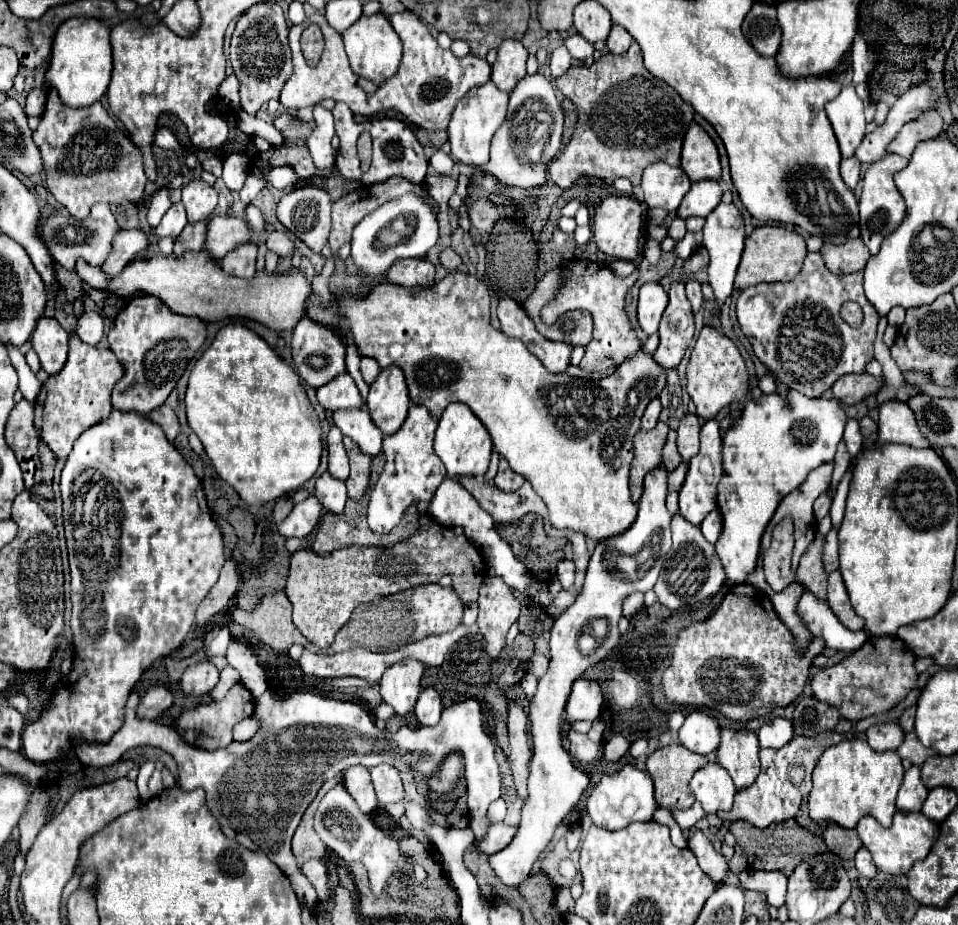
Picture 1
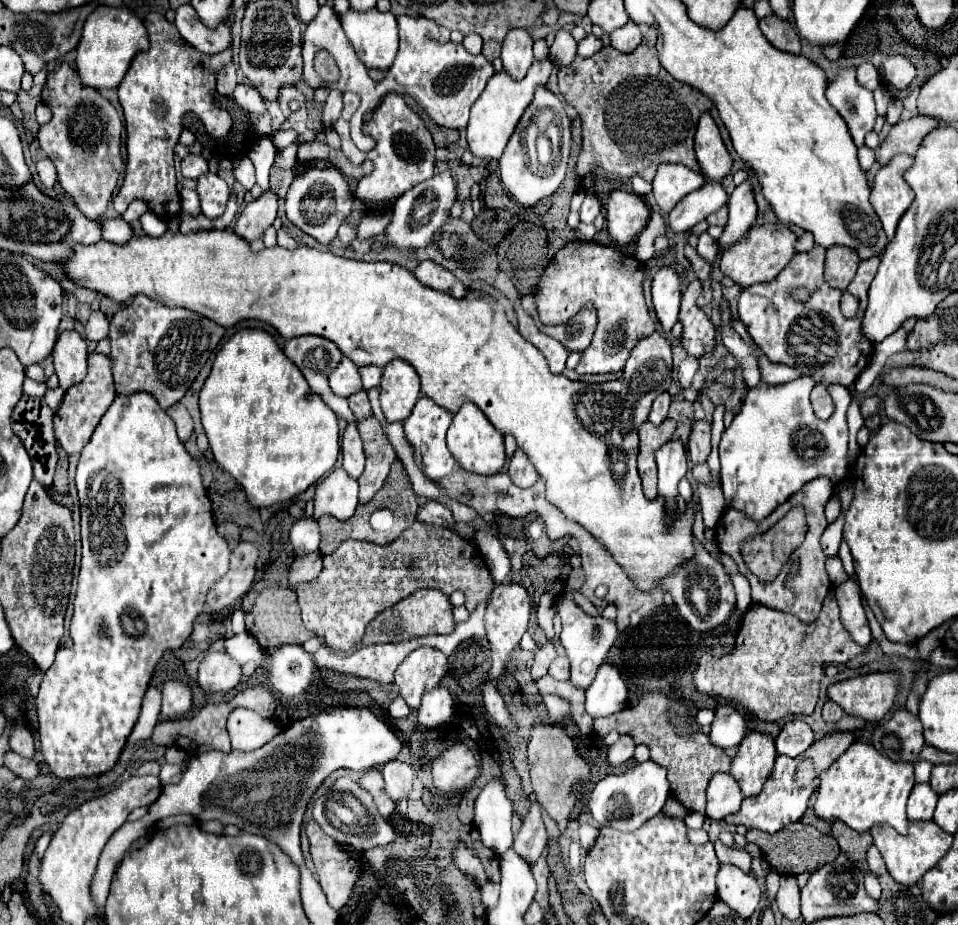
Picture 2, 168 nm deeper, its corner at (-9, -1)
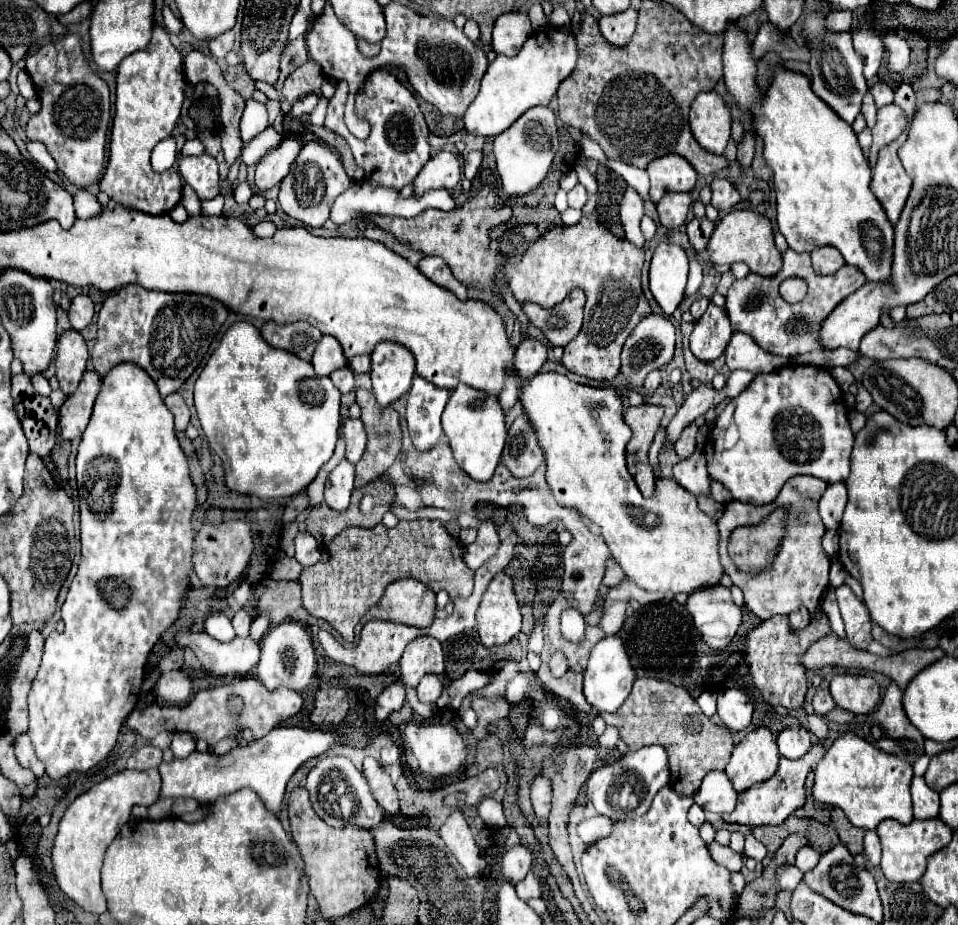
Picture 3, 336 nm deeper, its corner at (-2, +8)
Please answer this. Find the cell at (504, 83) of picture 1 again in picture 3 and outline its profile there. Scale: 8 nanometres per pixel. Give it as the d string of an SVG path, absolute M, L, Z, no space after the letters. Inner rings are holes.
M518 11L504 13L494 23L492 47L498 55L514 57L518 55L520 47L530 37L530 33L532 33L532 27L526 13L518 13Z

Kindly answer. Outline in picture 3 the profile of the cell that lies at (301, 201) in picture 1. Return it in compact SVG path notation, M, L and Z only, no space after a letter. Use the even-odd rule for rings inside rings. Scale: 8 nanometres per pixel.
M312 141L302 147L302 151L298 153L296 161L290 167L290 173L280 183L278 203L288 217L294 217L308 227L322 227L330 217L330 207L334 199L340 193L344 193L350 185L352 181L346 175L340 157L328 145Z

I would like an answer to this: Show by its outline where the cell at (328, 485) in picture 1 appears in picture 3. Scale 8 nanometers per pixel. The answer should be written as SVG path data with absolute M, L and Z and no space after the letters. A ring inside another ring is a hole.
M344 459L326 479L324 501L334 511L344 511L350 503L350 495L354 489L354 467Z

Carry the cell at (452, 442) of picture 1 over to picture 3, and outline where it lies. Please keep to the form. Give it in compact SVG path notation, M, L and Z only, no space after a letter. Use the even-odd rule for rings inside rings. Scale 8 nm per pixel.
M458 385L448 405L442 413L442 427L452 447L454 459L458 465L476 481L488 481L494 475L494 469L500 461L504 441L506 441L506 427L504 427L504 413L498 405L498 399L486 395L482 391L474 391L468 385Z

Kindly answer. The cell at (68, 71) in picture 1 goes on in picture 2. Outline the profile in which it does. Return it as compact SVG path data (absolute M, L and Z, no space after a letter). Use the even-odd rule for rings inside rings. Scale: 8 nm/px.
M99 6L83 26L83 36L77 46L77 72L83 84L89 88L95 90L117 88L137 52L145 52L147 48L149 48L149 36L139 16L135 16L125 6L123 8Z

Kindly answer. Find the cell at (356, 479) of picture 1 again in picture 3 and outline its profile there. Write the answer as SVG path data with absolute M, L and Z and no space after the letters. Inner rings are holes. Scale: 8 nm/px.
M356 389L356 403L360 405L362 409L362 423L364 423L364 429L366 429L366 435L368 435L368 443L366 443L366 451L364 451L364 457L356 463L356 489L368 485L370 481L382 477L388 467L394 463L398 451L400 451L400 437L402 437L402 431L400 431L400 421L398 421L398 413L392 409L392 407L380 407L372 395L372 391L368 389Z

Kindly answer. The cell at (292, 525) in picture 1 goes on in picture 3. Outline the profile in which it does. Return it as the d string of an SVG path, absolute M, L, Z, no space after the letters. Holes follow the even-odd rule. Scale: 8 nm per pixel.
M300 531L294 539L294 545L296 545L296 559L300 565L308 567L320 559L320 545L308 531Z

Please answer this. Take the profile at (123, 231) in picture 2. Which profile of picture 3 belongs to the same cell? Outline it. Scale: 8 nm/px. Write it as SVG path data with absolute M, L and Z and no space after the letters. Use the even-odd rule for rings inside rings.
M84 189L74 191L74 207L76 207L78 219L90 219L94 215L102 215L102 211L104 211L104 207L98 203L98 199Z

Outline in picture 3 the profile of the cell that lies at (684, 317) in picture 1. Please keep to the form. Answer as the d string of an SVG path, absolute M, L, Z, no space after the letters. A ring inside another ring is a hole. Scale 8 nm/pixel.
M710 303L706 313L694 323L694 331L690 335L690 349L696 359L710 363L724 353L730 335L732 327L726 311Z

